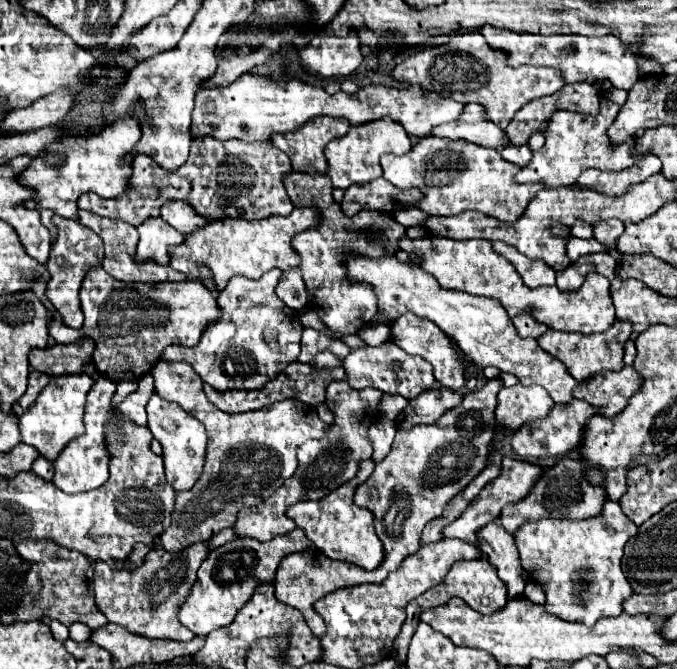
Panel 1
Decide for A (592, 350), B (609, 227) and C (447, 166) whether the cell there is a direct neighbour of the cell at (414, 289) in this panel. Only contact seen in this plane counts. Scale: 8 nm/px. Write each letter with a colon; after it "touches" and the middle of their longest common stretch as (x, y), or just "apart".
A: touches (559, 361)
B: apart
C: apart

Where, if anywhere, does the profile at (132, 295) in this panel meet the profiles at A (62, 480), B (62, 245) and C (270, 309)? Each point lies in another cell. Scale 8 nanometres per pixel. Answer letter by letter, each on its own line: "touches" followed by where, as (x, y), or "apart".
A: touches (108, 377)
B: touches (79, 292)
C: touches (201, 334)

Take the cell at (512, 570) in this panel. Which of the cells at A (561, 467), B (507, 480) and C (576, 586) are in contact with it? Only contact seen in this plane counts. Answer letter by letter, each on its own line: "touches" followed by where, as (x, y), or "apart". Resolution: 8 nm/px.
A: touches (503, 527)
B: touches (481, 528)
C: touches (518, 555)

